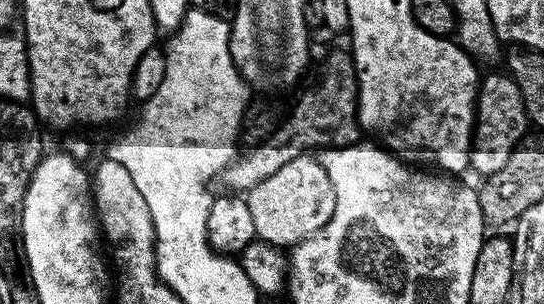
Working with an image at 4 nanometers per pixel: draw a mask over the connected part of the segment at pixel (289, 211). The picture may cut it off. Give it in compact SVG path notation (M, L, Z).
M304 154L285 162L285 166L277 170L277 174L269 174L269 178L265 178L263 182L257 182L257 186L253 186L245 194L245 199L249 206L249 214L253 218L253 230L256 237L275 248L290 250L302 240L307 240L313 234L317 234L317 230L321 230L325 222L333 218L335 191L333 182L329 182L329 174L325 174L325 166L321 161L314 155Z

